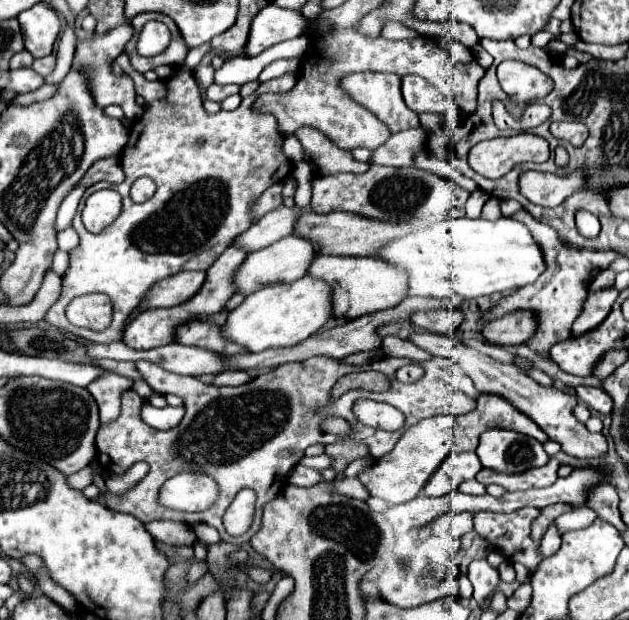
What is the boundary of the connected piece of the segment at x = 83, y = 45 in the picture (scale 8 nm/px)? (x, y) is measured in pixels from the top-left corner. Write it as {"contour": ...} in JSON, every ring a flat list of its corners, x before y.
{"contour":[[118,27,116,31,110,31,106,35,94,35,90,41,78,41,76,45,76,57,74,61,80,63,84,67,84,71,88,73,88,79,92,83,92,93,94,93,94,101,100,105,100,107,108,107,112,103,120,105,124,109,124,115,130,119,130,121,136,121,140,115,142,115,142,107,136,103,136,93,134,93,134,83,132,79,126,74,120,77,112,75,110,73,110,61,114,57,118,57,124,49,120,45,122,41,122,27]]}

